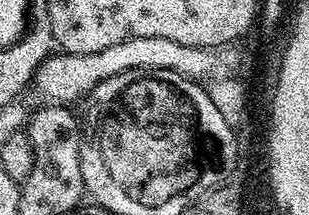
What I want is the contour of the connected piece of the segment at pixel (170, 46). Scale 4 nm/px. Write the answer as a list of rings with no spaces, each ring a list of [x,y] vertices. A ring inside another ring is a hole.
[[[129,36],[124,42],[116,42],[116,46],[108,46],[108,50],[100,50],[96,54],[76,54],[64,51],[51,54],[36,70],[32,88],[33,91],[38,91],[38,96],[42,99],[39,101],[46,104],[74,106],[77,100],[85,101],[91,90],[104,78],[112,78],[116,74],[129,72],[131,69],[172,70],[176,74],[186,76],[189,80],[206,82],[211,78],[228,74],[225,67],[226,57],[222,54],[215,54],[214,51],[209,53],[205,48],[184,46],[168,38]]]

